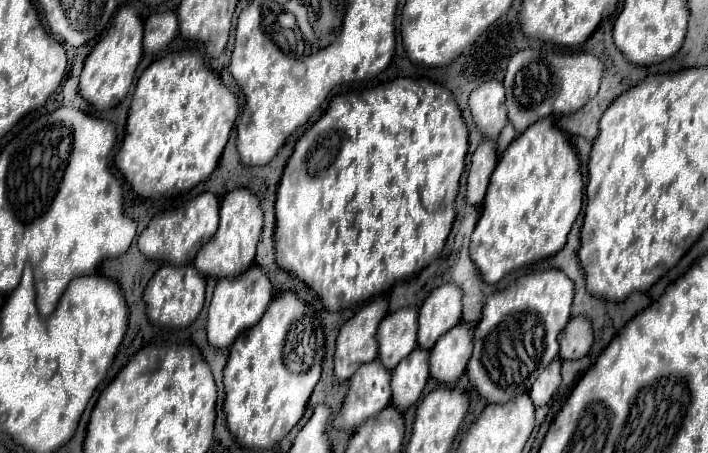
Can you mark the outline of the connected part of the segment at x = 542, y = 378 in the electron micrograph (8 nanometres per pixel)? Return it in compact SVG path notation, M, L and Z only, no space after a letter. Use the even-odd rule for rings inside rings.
M560 358L552 360L546 366L546 370L532 384L530 398L532 398L534 406L544 406L552 398L552 394L558 390L558 386L560 386L560 366L562 366Z

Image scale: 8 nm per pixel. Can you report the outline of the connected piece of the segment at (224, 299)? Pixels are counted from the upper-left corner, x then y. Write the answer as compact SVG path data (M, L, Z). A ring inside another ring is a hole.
M256 264L248 272L244 272L242 276L238 276L234 280L218 280L210 308L208 308L208 324L206 324L210 346L218 348L218 350L230 348L232 342L244 330L258 324L258 320L266 312L272 298L274 298L272 284L270 284L268 276L262 272L262 268L256 266Z

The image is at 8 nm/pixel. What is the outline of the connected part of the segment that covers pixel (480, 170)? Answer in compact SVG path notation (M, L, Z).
M484 140L478 150L472 156L472 164L468 170L466 178L466 204L470 206L480 206L490 182L490 176L496 168L496 152L494 152L494 142Z

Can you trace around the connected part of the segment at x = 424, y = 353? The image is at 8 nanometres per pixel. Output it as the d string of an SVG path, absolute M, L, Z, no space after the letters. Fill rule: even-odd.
M414 348L414 352L392 370L392 406L400 412L410 408L420 398L428 378L428 350Z

